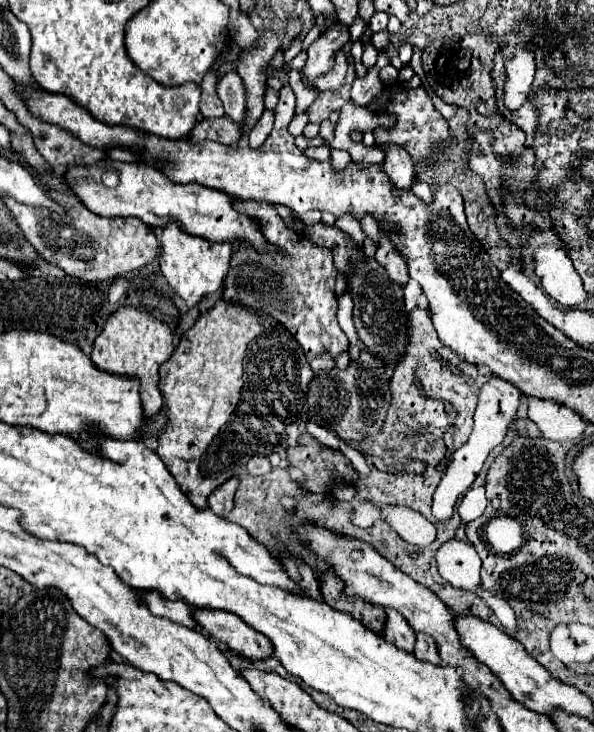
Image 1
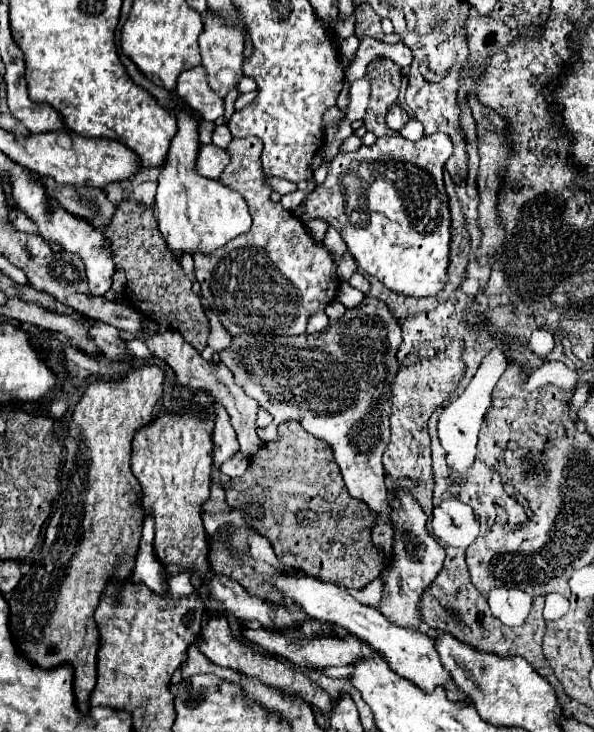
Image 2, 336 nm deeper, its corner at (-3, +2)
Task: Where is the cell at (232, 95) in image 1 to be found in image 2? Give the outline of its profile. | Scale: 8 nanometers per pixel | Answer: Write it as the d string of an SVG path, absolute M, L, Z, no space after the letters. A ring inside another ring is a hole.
M213 11L205 17L203 33L199 35L199 49L201 49L201 65L207 69L207 79L213 91L217 91L221 97L225 97L231 89L239 85L243 79L241 63L243 63L243 39L245 31L241 27L235 27L227 23L223 17L215 15Z

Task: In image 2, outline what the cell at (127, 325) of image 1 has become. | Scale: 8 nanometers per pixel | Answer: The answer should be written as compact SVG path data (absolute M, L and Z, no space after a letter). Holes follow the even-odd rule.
M145 365L145 367L139 367L135 371L129 373L127 379L123 381L93 381L87 389L85 389L85 395L83 399L79 401L79 405L75 407L75 413L73 413L73 423L69 427L69 437L65 441L65 447L67 447L67 457L65 457L65 465L63 465L63 473L59 475L59 483L63 489L59 489L59 497L55 501L55 511L53 511L53 517L51 517L51 523L47 525L47 531L45 531L45 541L43 541L43 547L41 547L41 555L35 555L33 559L33 565L31 565L31 571L27 575L23 575L23 579L19 581L19 585L15 587L11 599L9 599L9 607L11 607L11 633L13 633L13 639L15 639L15 645L19 647L19 651L35 665L43 667L43 669L51 669L51 667L57 667L61 663L69 663L73 669L75 669L75 697L77 697L77 707L79 711L87 713L89 711L89 695L95 687L95 679L97 679L97 649L99 649L99 629L97 629L97 623L93 619L93 613L99 605L99 597L107 585L107 579L115 573L113 567L119 565L117 569L117 575L119 577L125 577L133 565L135 565L135 553L137 553L137 547L139 547L139 537L141 537L141 523L143 523L143 511L141 511L141 485L139 481L133 477L131 473L131 467L129 467L129 459L131 459L131 441L133 441L133 435L137 429L145 427L147 423L151 423L151 419L155 417L155 407L163 395L163 369L159 369L157 365Z

